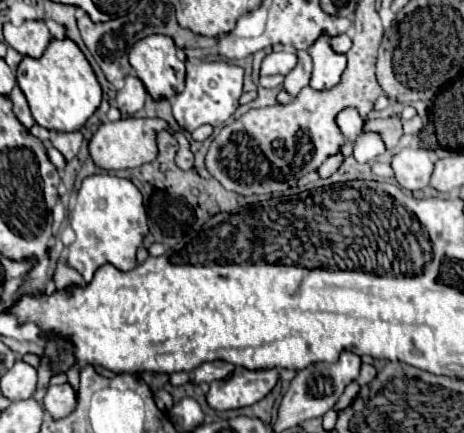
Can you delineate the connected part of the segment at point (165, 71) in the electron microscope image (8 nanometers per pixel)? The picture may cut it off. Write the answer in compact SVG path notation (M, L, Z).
M153 34L149 38L141 38L141 42L135 42L133 48L129 50L129 62L153 98L171 98L183 90L185 64L177 58L177 46L173 38L165 34Z

